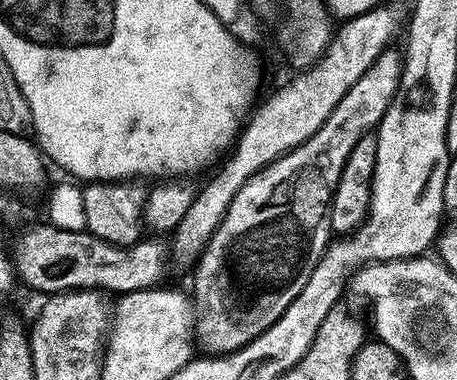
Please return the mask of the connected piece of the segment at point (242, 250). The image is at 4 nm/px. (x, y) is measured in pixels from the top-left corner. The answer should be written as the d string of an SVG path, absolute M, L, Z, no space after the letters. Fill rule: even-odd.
M399 49L382 51L372 67L348 89L346 96L338 100L334 112L326 116L326 124L322 124L322 128L310 136L310 140L298 144L298 148L254 172L242 184L242 188L238 188L234 200L230 200L224 219L194 262L196 271L192 274L190 289L190 301L194 307L194 342L199 349L200 346L204 349L201 351L205 355L232 354L255 340L275 324L286 308L294 303L302 288L306 287L306 282L334 234L330 211L342 168L354 144L358 144L358 140L380 125L382 116L396 95L396 89L400 87L401 65L402 54Z

